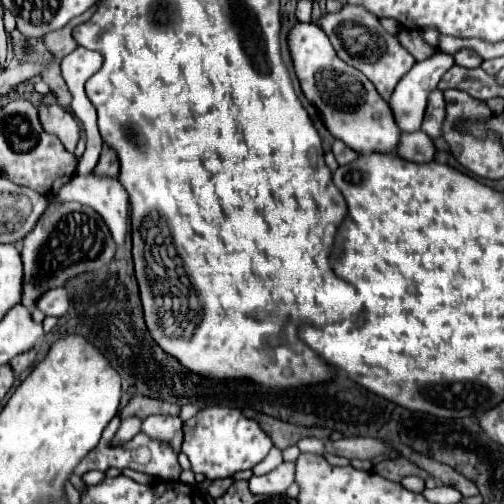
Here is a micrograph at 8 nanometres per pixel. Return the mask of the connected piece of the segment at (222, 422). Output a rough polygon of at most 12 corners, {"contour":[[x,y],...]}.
{"contour":[[228,406],[184,424],[182,452],[206,480],[254,468],[272,448]]}

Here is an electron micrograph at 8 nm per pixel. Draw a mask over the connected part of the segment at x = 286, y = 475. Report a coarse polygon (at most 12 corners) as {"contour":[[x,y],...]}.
{"contour":[[282,462],[250,478],[254,494],[284,494],[294,482],[296,462]]}

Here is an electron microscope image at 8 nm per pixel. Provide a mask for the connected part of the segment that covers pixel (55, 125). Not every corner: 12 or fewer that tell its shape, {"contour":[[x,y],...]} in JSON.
{"contour":[[52,92],[38,106],[42,126],[68,152],[80,138],[80,124]]}

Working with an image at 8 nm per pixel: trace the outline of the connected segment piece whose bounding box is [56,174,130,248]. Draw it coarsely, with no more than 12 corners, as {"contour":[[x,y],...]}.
{"contour":[[74,176],[58,202],[94,208],[116,246],[128,234],[128,194],[116,178]]}

